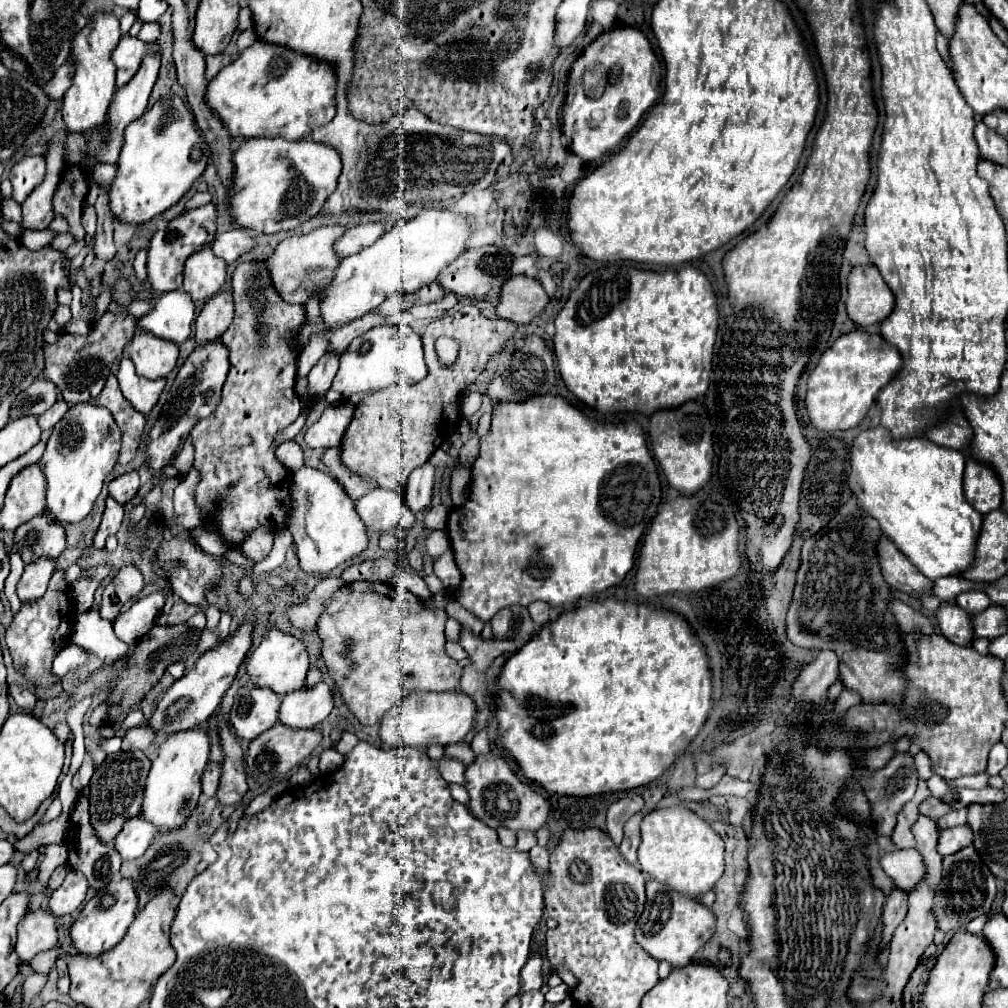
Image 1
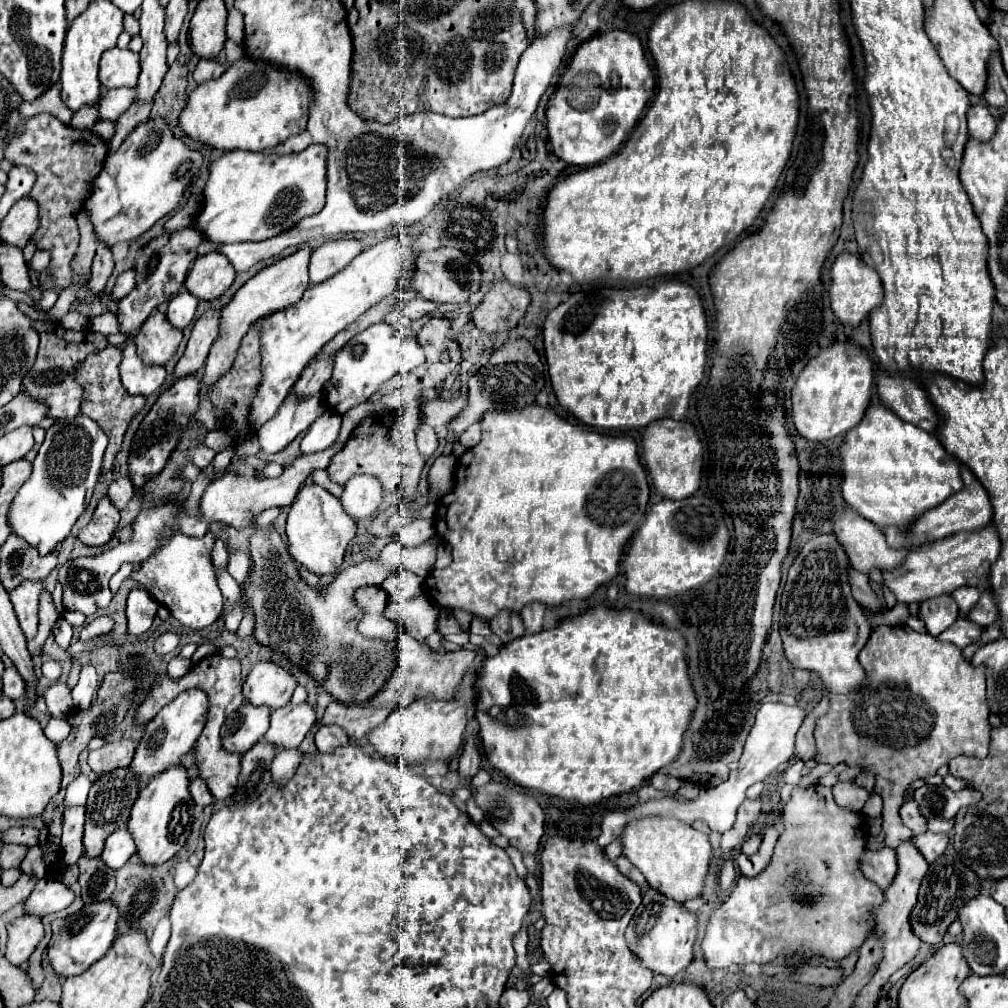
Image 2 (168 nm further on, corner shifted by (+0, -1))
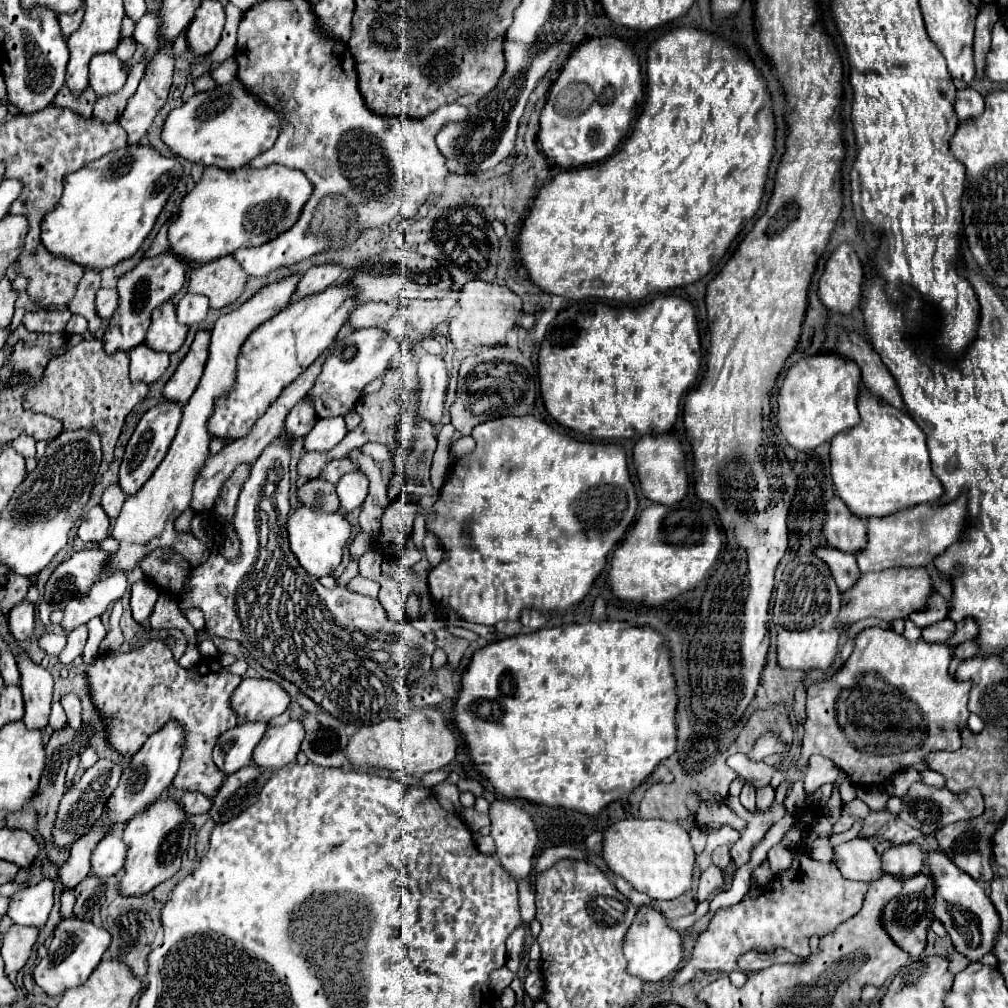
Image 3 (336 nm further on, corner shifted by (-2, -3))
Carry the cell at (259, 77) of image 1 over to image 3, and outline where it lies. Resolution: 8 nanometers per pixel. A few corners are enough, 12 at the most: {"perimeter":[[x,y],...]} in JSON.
{"perimeter":[[239,79],[167,115],[175,155],[225,171],[271,149],[279,117]]}

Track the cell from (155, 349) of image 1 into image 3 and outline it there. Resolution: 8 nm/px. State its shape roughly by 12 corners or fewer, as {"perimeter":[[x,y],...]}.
{"perimeter":[[173,301],[153,311],[145,343],[175,353],[189,327],[177,321]]}

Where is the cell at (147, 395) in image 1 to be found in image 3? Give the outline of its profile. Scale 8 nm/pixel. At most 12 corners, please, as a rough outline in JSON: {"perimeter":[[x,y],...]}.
{"perimeter":[[145,343],[131,349],[131,379],[147,385],[169,367],[169,355]]}

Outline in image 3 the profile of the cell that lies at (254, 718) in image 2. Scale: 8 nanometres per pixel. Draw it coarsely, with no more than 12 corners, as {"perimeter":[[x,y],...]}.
{"perimeter":[[239,723],[213,749],[219,771],[251,765],[267,723]]}

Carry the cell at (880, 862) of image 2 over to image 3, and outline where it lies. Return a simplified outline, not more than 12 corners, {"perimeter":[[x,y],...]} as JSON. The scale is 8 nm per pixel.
{"perimeter":[[871,839],[835,847],[833,863],[851,881],[883,877]]}

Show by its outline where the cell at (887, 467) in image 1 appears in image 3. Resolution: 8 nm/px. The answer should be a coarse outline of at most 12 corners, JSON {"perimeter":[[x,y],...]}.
{"perimeter":[[859,387],[829,449],[837,495],[869,519],[933,503],[925,433]]}

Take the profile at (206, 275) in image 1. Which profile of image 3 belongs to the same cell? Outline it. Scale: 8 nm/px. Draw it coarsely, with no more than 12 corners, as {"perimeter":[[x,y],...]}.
{"perimeter":[[231,255],[195,267],[189,293],[213,309],[239,299],[249,275]]}

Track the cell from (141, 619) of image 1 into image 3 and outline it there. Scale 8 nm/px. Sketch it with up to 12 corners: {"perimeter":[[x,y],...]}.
{"perimeter":[[145,579],[131,587],[131,611],[139,623],[151,615],[157,589]]}

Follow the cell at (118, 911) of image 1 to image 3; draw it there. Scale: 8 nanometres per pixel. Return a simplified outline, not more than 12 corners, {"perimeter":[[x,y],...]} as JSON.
{"perimeter":[[75,917],[55,929],[35,983],[49,997],[83,985],[111,935]]}

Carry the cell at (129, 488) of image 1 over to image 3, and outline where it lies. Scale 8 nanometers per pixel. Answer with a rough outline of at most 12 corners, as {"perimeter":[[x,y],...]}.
{"perimeter":[[109,485],[101,497],[101,507],[109,519],[117,519],[127,495]]}

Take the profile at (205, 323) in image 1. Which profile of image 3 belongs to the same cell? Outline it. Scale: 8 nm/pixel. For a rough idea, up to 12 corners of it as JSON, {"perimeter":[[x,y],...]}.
{"perimeter":[[199,331],[163,387],[163,397],[185,405],[203,375],[209,331]]}

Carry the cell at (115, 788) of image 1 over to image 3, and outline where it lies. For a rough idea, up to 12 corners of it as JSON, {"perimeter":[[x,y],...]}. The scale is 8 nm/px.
{"perimeter":[[107,813],[99,825],[71,845],[59,867],[65,889],[75,889],[89,873],[91,849],[107,833]]}

